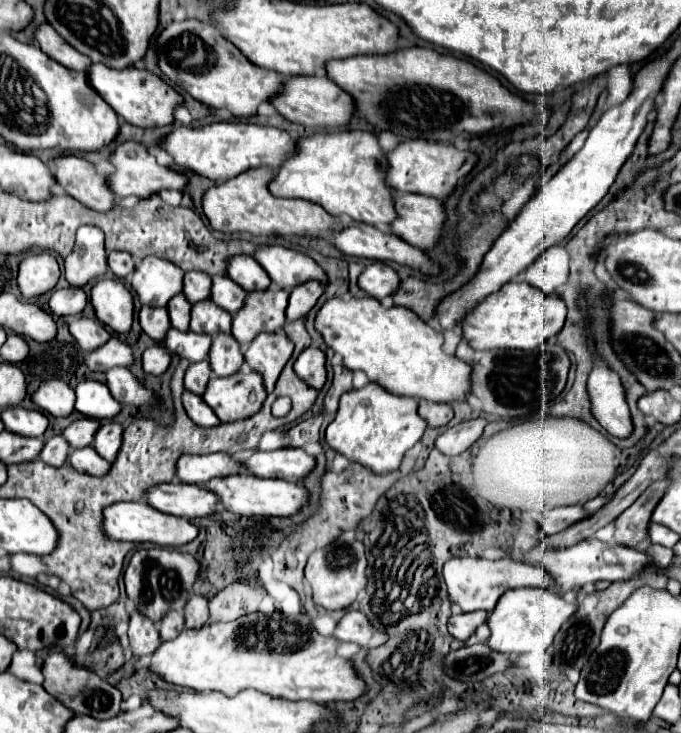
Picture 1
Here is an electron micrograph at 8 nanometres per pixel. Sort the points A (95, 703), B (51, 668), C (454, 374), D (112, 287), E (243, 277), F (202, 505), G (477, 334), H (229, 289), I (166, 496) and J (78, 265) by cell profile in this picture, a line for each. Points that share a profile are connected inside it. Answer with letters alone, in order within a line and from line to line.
A B
C
D
E
F I
G
H
J

